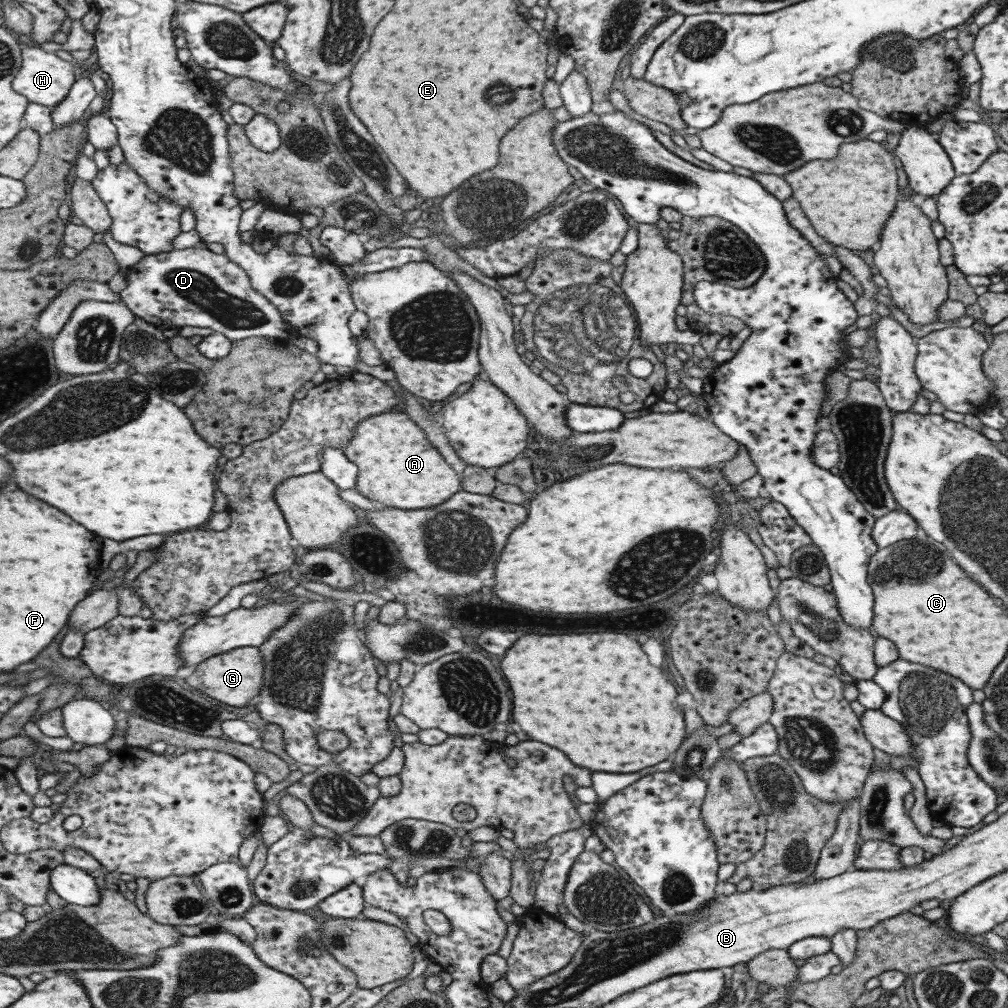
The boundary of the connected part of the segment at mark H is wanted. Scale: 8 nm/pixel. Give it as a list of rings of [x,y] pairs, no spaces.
[[[35,45],[24,46],[22,55],[24,61],[20,72],[12,82],[13,88],[32,103],[55,108],[68,97],[69,91],[77,82],[73,61],[63,60],[55,53],[47,52]]]

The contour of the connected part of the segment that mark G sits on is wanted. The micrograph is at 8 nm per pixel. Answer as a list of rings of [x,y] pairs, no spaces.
[[[241,647],[206,658],[184,673],[184,681],[215,701],[241,709],[255,700],[262,685],[263,664],[258,647]]]

